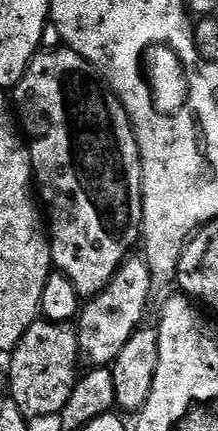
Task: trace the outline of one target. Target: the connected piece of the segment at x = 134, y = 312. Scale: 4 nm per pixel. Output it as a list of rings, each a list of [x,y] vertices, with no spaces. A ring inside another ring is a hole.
[[[130,258],[121,265],[106,291],[83,305],[78,317],[80,350],[92,368],[102,368],[115,362],[118,354],[122,354],[126,342],[130,342],[136,329],[145,323],[144,315],[148,312],[148,299],[152,296],[152,287],[154,281],[147,259]]]

